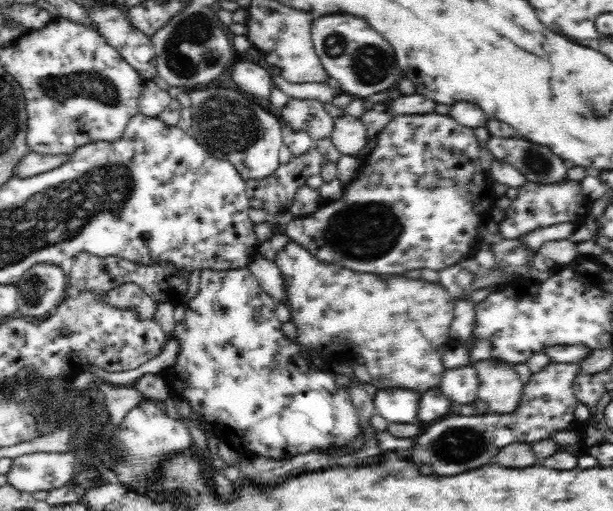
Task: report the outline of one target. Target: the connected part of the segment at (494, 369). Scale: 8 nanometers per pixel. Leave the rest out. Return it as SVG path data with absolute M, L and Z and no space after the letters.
M481 360L481 362L475 362L473 368L477 370L477 376L479 376L479 398L487 404L487 412L491 412L491 414L493 412L495 414L509 414L515 408L519 408L525 384L519 380L519 374L513 368L513 364Z

